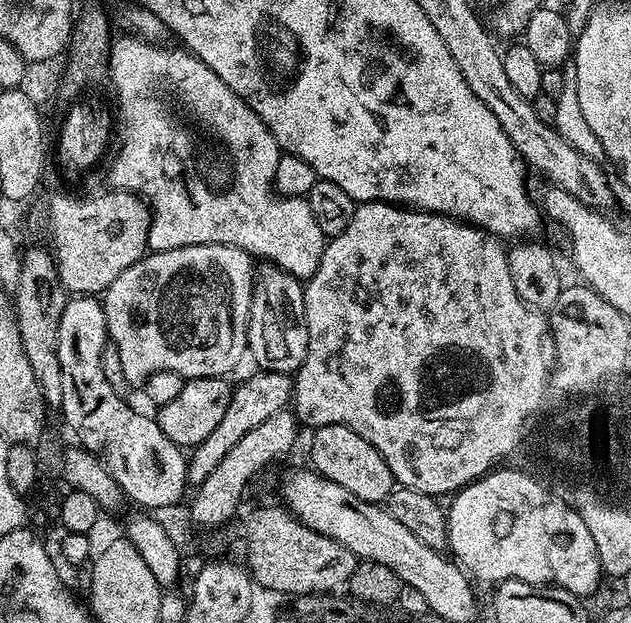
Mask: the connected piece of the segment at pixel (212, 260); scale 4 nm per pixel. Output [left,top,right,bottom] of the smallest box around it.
[103,245,255,385]

